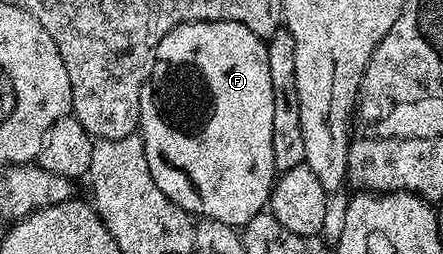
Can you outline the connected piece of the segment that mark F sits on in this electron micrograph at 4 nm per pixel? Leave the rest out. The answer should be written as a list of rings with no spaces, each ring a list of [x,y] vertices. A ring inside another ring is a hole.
[[[212,21],[211,23],[185,23],[172,33],[168,33],[156,45],[148,74],[142,83],[140,93],[140,109],[138,110],[138,126],[144,141],[144,153],[148,161],[148,173],[152,173],[152,181],[173,203],[194,217],[215,219],[235,229],[245,227],[252,217],[263,214],[270,202],[270,191],[274,187],[276,170],[273,165],[273,95],[271,78],[268,73],[268,53],[266,43],[252,29],[240,25],[236,21]]]

